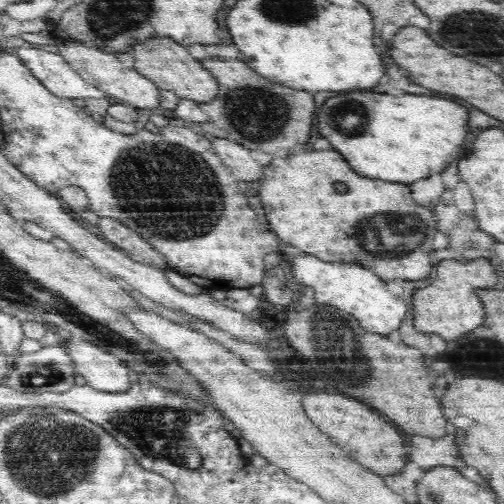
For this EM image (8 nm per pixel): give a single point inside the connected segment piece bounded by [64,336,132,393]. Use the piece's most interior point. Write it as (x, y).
(103, 371)

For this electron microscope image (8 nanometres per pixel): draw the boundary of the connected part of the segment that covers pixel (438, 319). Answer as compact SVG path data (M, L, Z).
M484 257L472 260L444 258L436 260L437 276L427 287L413 292L410 302L414 306L413 326L415 332L436 332L446 343L462 338L484 322L482 302L476 296L476 289L492 288L498 282L497 270Z

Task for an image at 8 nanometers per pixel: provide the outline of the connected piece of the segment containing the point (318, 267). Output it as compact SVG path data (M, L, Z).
M303 254L289 258L292 274L297 283L314 288L318 302L329 304L351 314L366 331L388 336L400 328L408 314L408 303L388 291L386 281L374 274L368 267L356 262L324 262L316 255Z

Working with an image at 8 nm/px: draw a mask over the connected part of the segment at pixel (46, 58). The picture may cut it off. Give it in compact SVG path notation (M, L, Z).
M26 45L16 49L17 56L52 94L62 98L105 98L107 94L83 79L58 53Z

